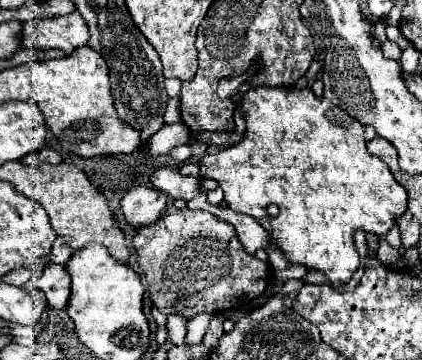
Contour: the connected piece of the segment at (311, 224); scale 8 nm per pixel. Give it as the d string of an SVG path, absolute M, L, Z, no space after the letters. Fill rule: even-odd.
M256 66L238 78L224 78L218 84L218 96L238 100L238 108L246 112L246 132L242 142L230 150L206 154L200 160L200 174L202 178L218 182L230 210L252 216L268 232L272 246L284 254L288 264L300 264L306 270L322 272L330 280L330 286L342 292L344 284L358 270L358 252L352 238L354 232L364 230L384 238L396 224L396 218L406 212L406 190L394 180L386 162L368 154L364 126L344 110L330 106L330 102L318 100L312 90L260 86L238 96L238 88L254 72ZM270 204L280 208L278 216L266 214L266 206Z

